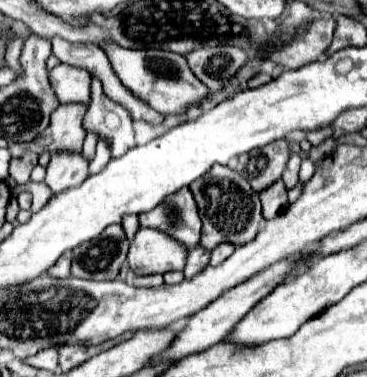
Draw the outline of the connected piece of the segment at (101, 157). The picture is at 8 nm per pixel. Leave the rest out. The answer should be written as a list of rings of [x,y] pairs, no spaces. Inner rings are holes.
[[[99,142],[99,144],[97,144],[97,154],[95,154],[93,162],[89,164],[89,174],[99,172],[109,160],[111,160],[111,156],[109,156],[109,148],[107,148],[107,144],[105,144],[105,142]]]

